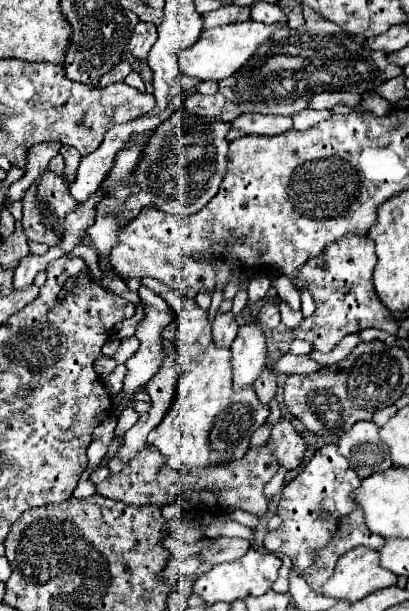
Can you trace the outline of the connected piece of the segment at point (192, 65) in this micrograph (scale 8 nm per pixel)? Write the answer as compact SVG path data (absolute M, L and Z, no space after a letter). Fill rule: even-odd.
M244 21L244 23L234 23L234 25L222 25L222 27L212 27L212 29L202 29L200 39L178 53L178 65L180 73L198 77L204 81L220 81L236 73L258 49L260 43L268 41L276 29L284 25L262 25L258 21Z

